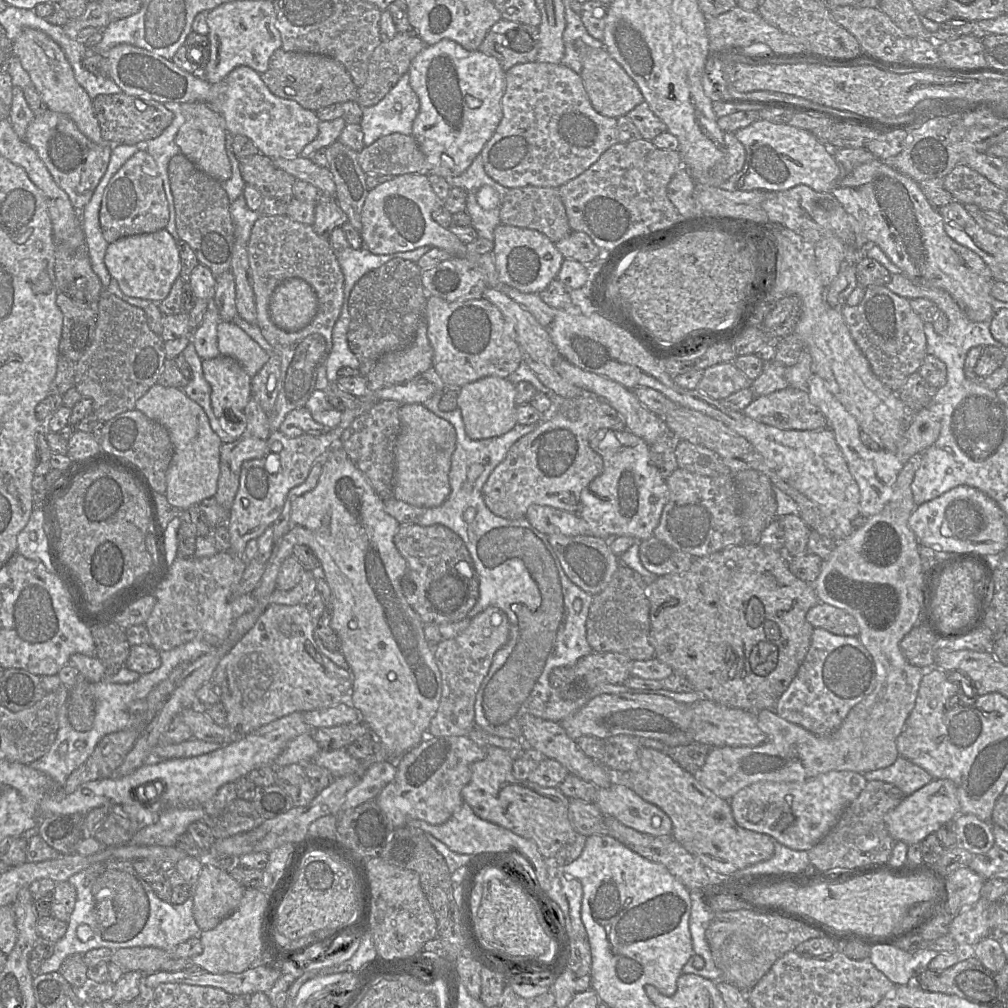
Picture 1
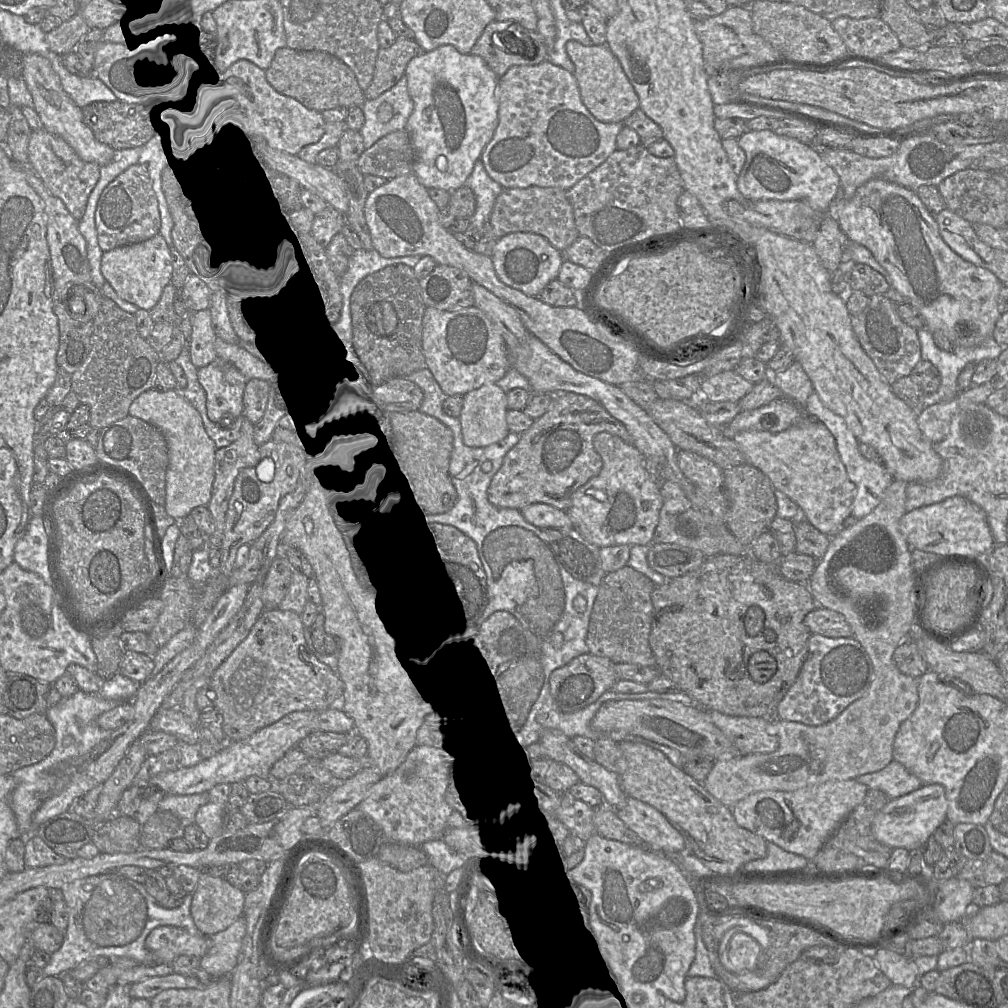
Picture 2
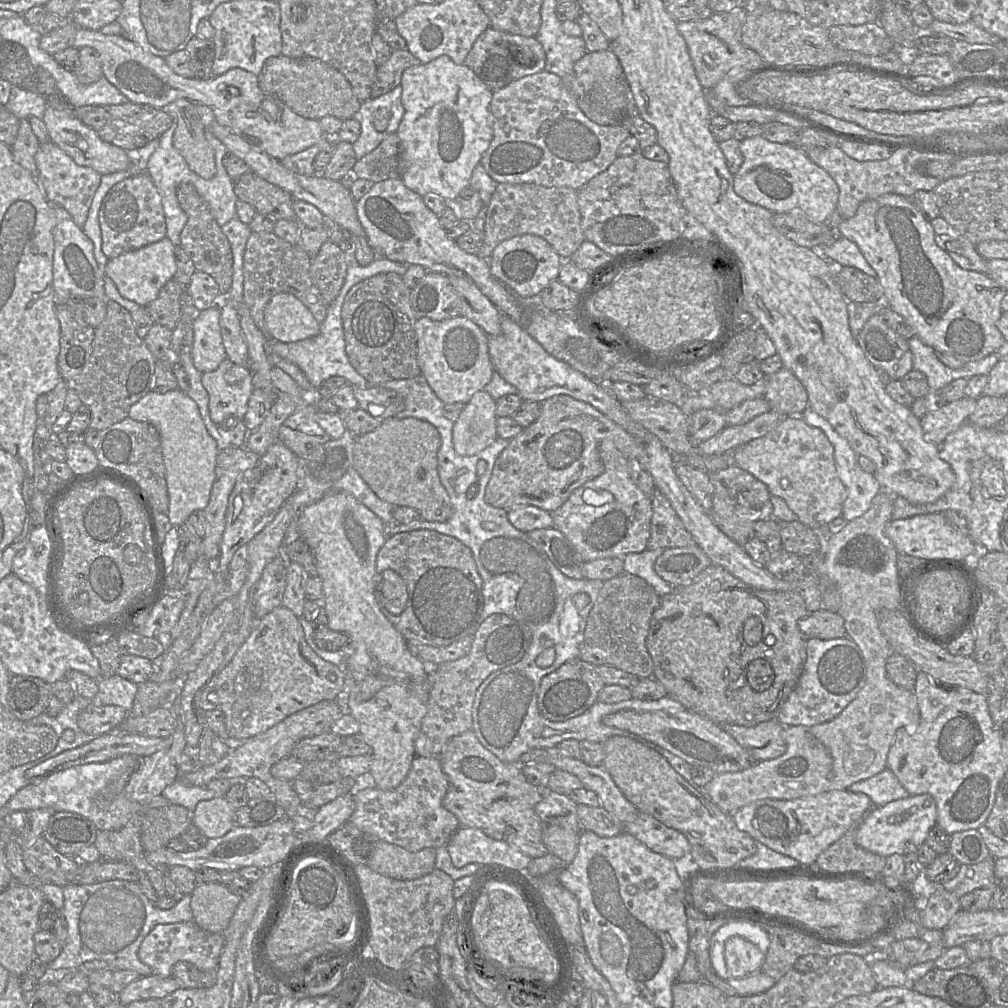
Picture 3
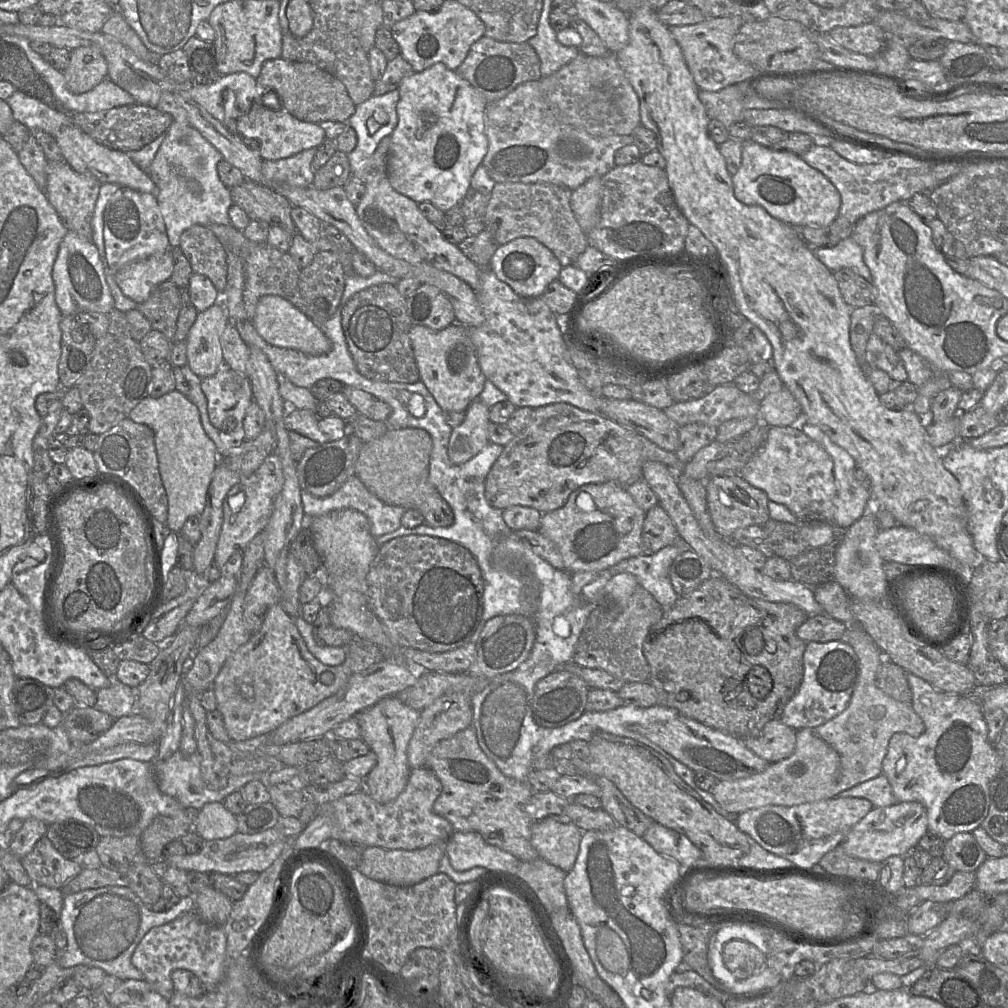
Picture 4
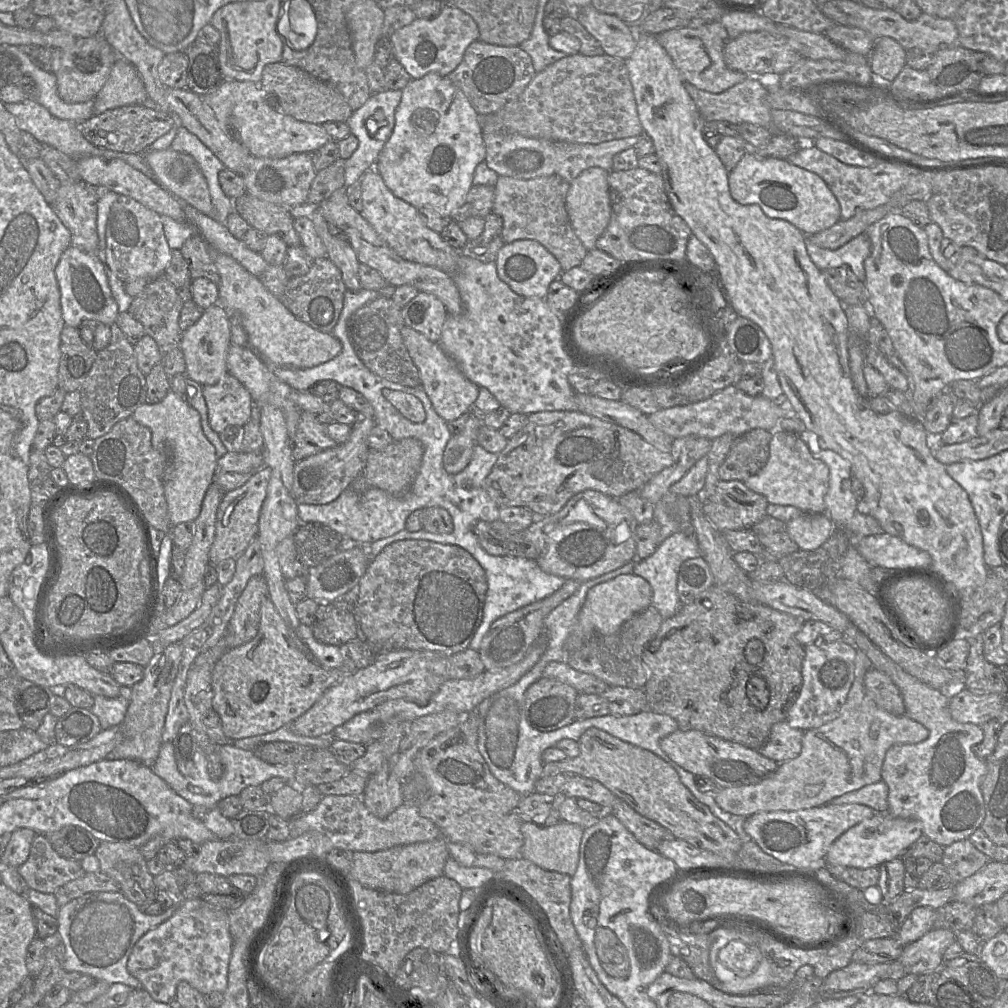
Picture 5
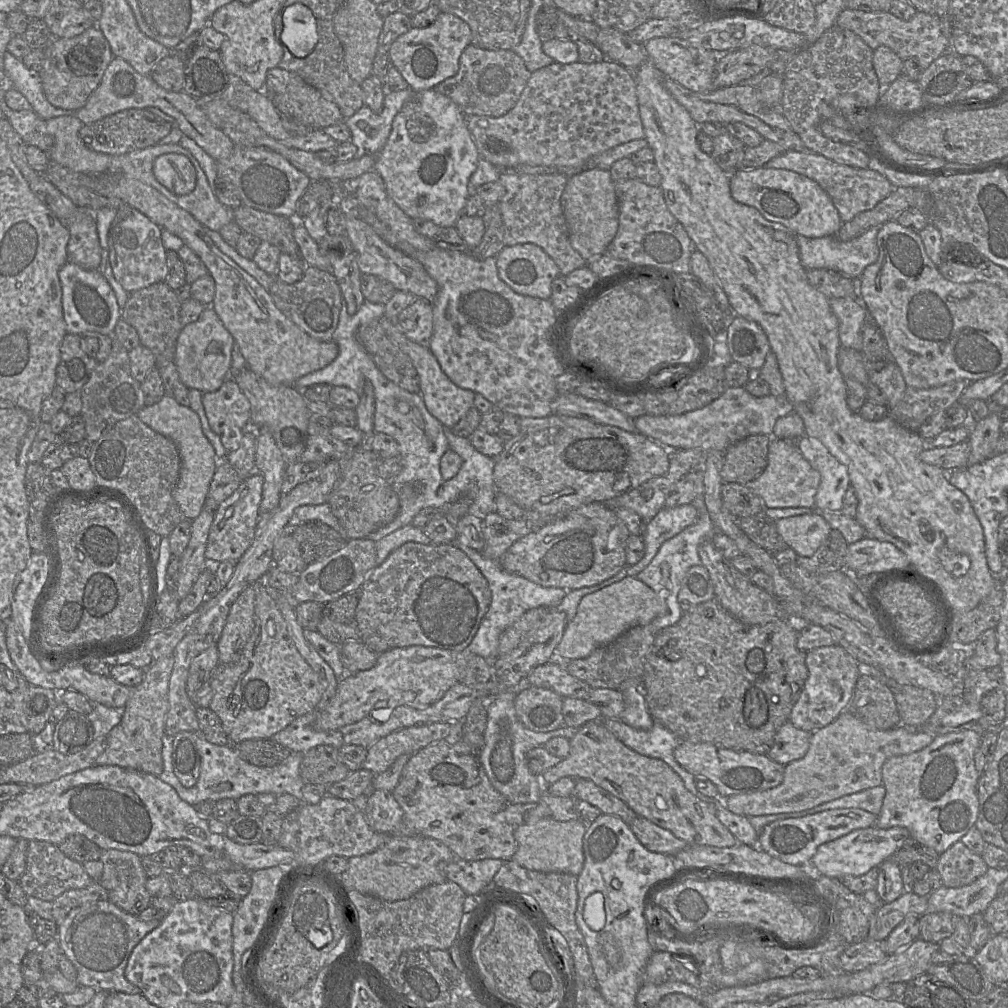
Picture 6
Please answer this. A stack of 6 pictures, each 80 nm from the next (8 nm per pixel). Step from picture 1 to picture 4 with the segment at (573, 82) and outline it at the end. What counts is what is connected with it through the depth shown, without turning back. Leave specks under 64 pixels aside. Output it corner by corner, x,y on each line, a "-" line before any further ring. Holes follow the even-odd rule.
540,80
522,83
505,97
488,103
485,109
485,133
488,138
488,150
482,165
496,183
553,183
565,185
572,191
589,178
603,176
609,172
615,166
615,152
634,143
632,134
596,137
583,129
560,121
542,97

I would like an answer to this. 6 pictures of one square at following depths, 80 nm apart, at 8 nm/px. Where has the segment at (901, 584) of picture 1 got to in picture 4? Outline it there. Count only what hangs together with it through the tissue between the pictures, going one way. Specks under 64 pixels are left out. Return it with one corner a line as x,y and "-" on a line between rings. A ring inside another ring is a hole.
871,498
866,505
864,514
843,532
835,554
834,580
852,598
885,602
884,591
888,581
883,568
885,561
875,548
875,538
880,527
876,516
870,512
870,508
874,507
875,503
875,499
-
847,624
842,640
853,647
859,659
859,676
847,708
822,725
796,730
796,748
788,758
771,763
763,772
747,778
717,781
711,793
723,810
740,814
768,805
795,806
837,797
839,793
882,774
882,763
893,734
903,732
917,737
924,732
924,722
911,703
899,702
878,688
876,676
884,655
872,637
862,626

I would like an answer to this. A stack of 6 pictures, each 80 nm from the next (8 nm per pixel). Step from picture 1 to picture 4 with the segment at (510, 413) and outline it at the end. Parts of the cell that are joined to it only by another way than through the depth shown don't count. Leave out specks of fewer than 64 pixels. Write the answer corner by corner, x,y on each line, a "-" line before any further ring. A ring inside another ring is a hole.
480,400
473,401
466,410
464,421
452,429
448,457
456,465
476,456
489,443
489,409

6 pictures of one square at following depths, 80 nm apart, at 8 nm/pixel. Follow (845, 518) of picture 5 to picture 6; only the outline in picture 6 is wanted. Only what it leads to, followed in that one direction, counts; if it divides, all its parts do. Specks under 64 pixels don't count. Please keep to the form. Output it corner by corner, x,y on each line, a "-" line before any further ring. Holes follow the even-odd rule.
801,436
797,439
797,446
803,457
821,476
814,509
841,511
844,495
850,486
847,467
815,438

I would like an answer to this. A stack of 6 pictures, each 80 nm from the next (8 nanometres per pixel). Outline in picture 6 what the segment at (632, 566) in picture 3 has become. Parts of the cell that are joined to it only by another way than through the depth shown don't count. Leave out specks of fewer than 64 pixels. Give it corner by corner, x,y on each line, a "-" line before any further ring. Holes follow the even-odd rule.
704,492
697,496
692,504
698,512
696,522
686,527
671,539
665,541
651,562
636,576
637,579
648,585
659,598
665,600
667,611
650,623
656,635
663,629
676,624
679,619
681,619
683,612
678,603
678,593
681,582
691,567
701,565
698,553
699,545
704,541
712,540
718,532
709,517
704,502

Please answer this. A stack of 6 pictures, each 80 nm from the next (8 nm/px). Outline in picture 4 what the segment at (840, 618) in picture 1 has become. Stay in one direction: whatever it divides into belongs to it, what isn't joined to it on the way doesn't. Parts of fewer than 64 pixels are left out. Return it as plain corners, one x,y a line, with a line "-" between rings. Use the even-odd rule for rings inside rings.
823,614
810,615
797,629
797,636
806,643
829,642
842,640
846,625
836,619

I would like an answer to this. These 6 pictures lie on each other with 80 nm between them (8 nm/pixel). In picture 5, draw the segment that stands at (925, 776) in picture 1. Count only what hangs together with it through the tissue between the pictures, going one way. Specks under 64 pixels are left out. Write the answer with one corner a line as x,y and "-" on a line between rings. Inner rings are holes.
880,780
863,786
856,791
836,797
827,804
863,804
876,812
885,813
888,811
888,794
889,788
887,784

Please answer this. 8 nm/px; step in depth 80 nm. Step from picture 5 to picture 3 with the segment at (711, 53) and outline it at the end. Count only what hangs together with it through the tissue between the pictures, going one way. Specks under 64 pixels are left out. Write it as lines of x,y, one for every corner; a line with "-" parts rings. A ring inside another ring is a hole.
739,7
729,12
713,13
704,20
677,23
677,29
687,44
698,81
704,89
713,88
734,67
749,71
742,76
742,80
749,79
765,64
754,50
744,46
741,41
746,15
745,7

